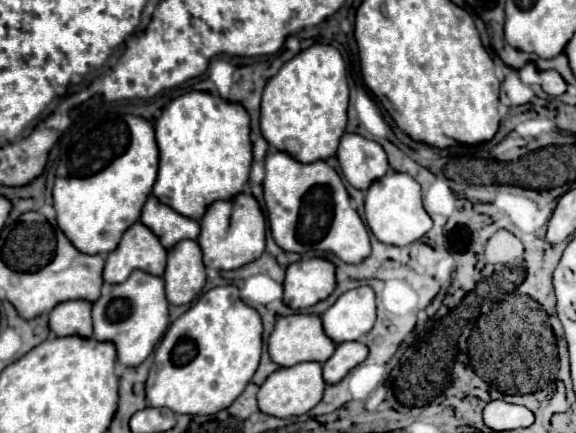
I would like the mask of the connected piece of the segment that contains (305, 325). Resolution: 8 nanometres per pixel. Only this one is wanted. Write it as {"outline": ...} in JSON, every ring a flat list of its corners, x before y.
{"outline":[[290,314,290,316,278,316,276,320,276,328,270,334,268,340,268,352,270,358,274,358,274,362,278,362,278,366,294,366,298,362,326,362,326,358,330,358,330,354,334,354,336,344,332,342,332,338,326,336,324,328,322,328,322,320,316,314]]}

